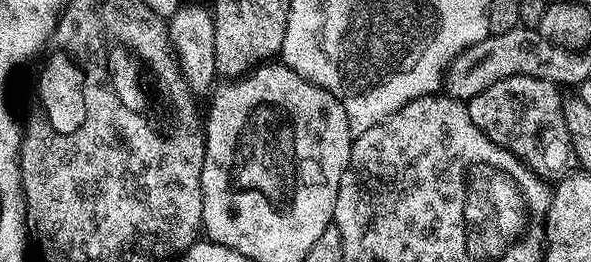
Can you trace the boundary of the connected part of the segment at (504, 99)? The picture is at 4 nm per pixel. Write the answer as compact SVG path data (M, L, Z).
M512 77L487 87L468 102L471 123L499 147L511 151L542 179L560 179L574 164L571 135L563 123L562 94L558 86L534 77Z

